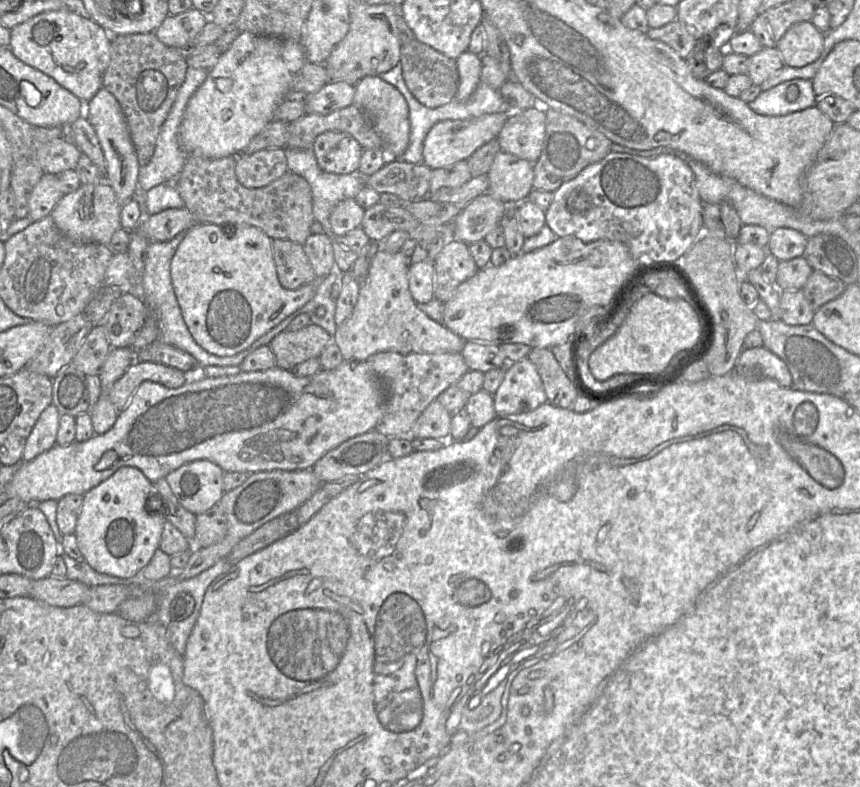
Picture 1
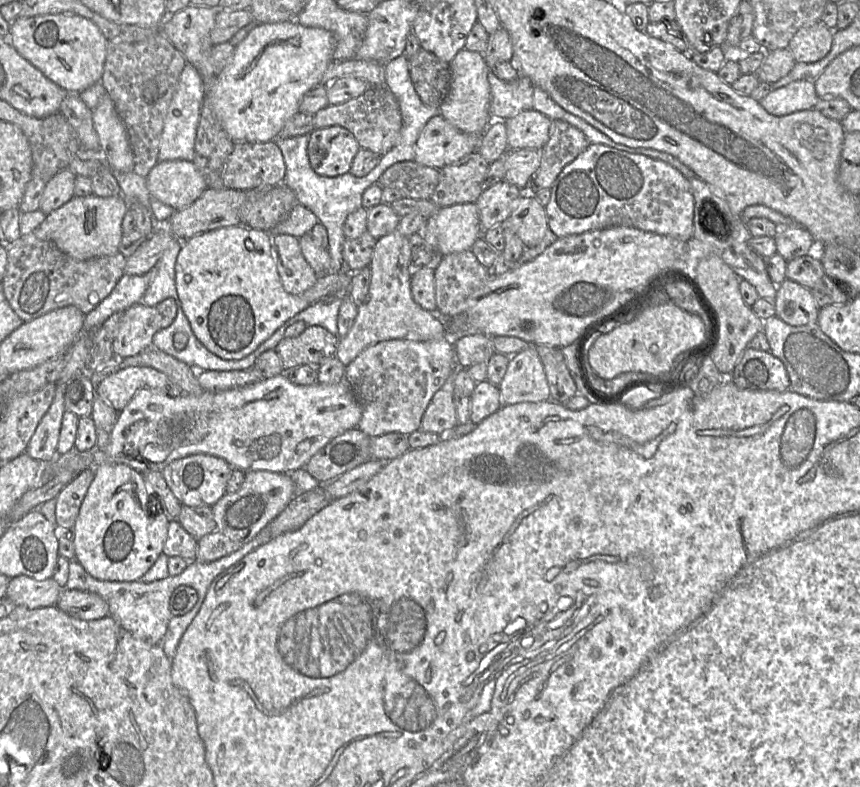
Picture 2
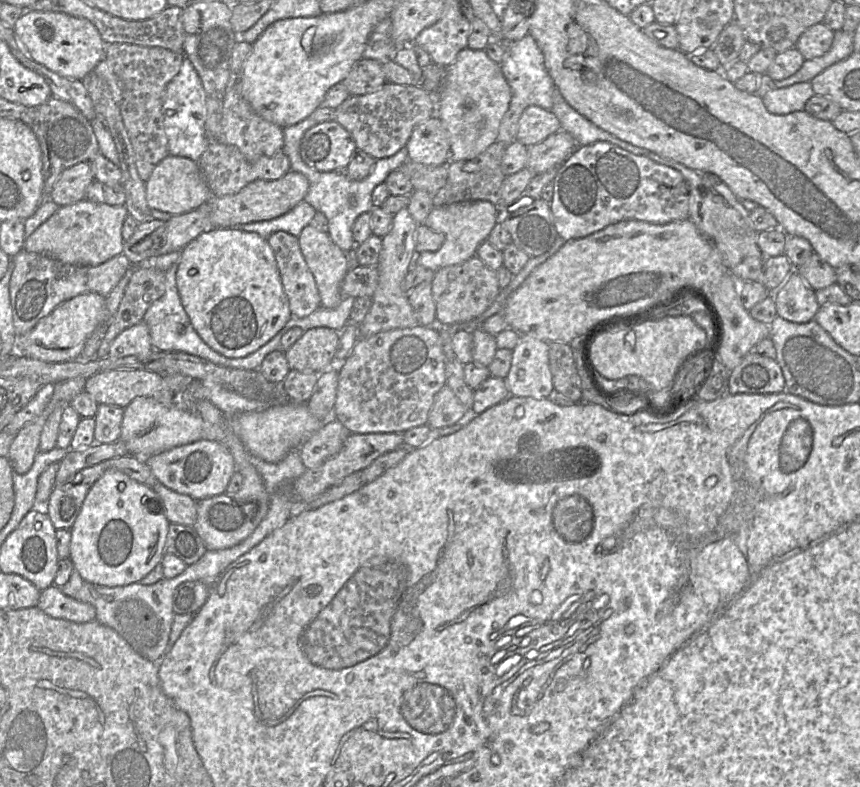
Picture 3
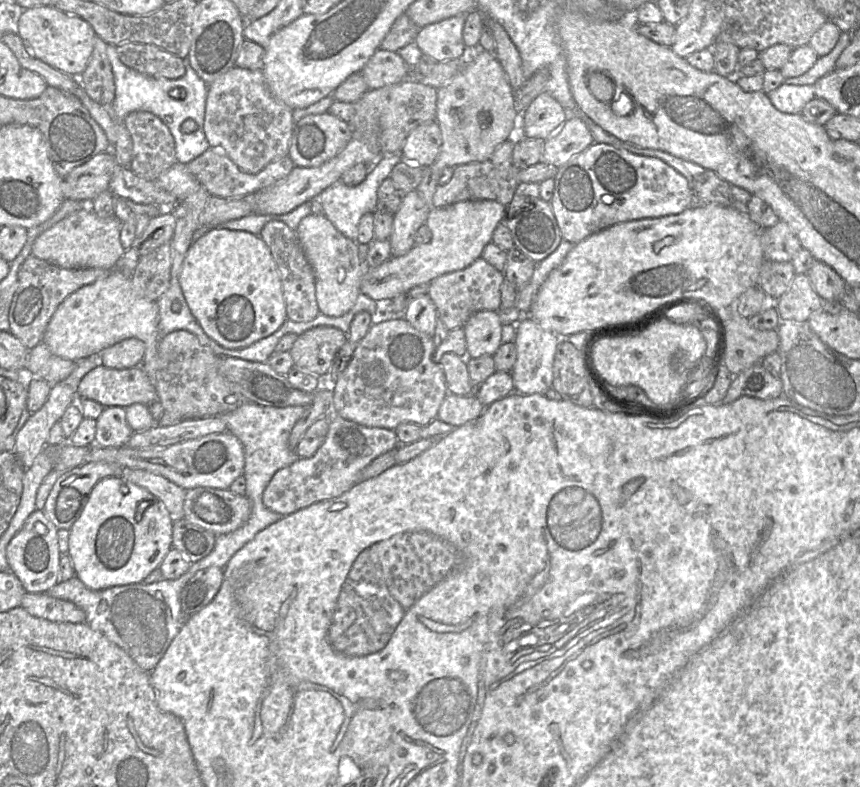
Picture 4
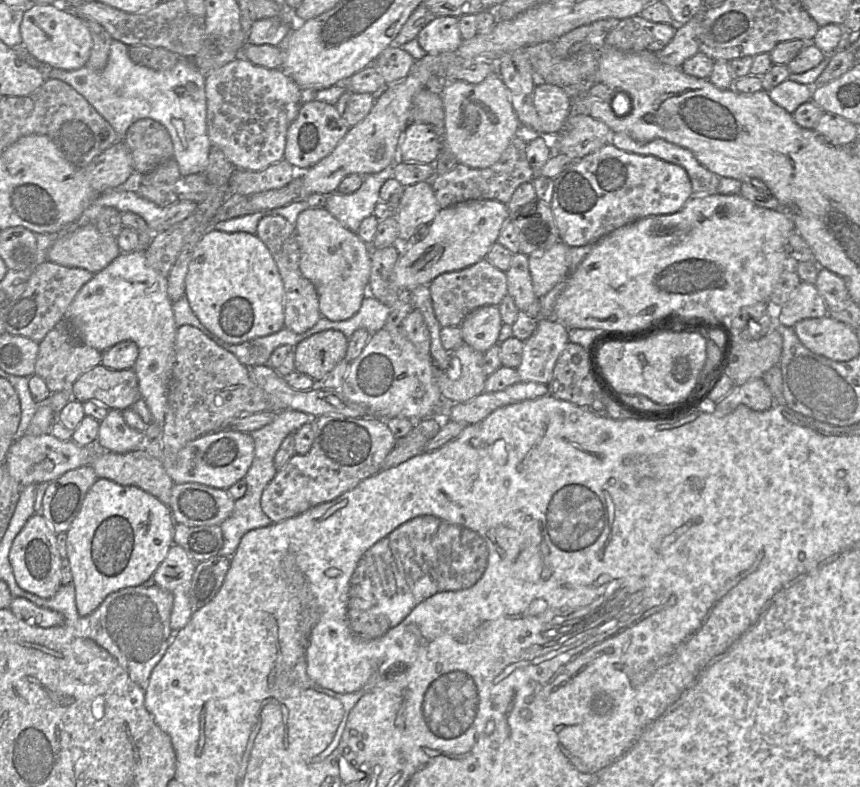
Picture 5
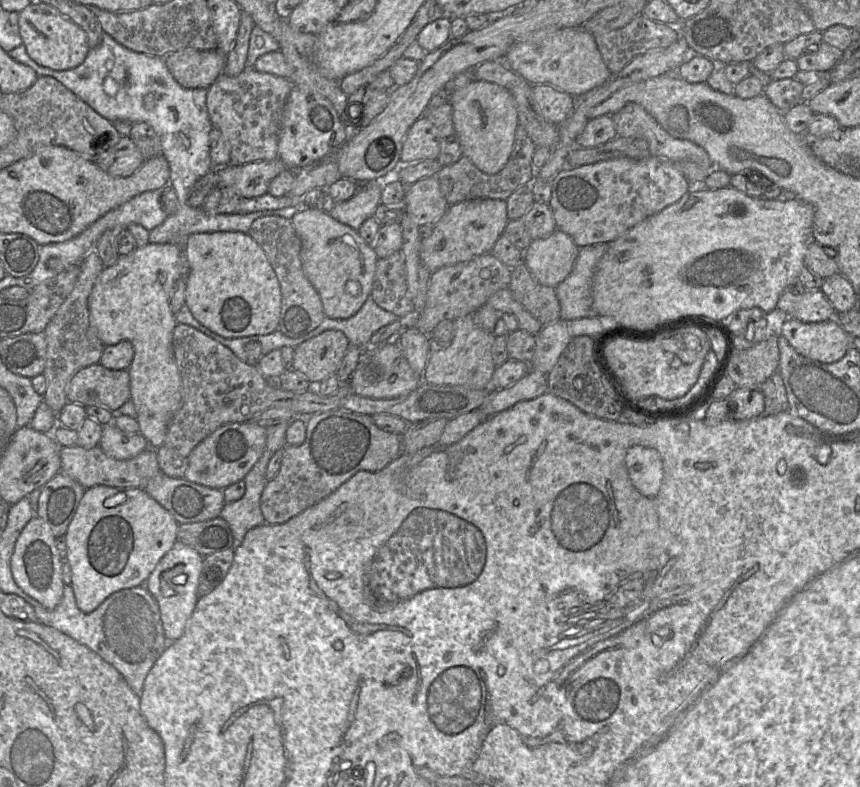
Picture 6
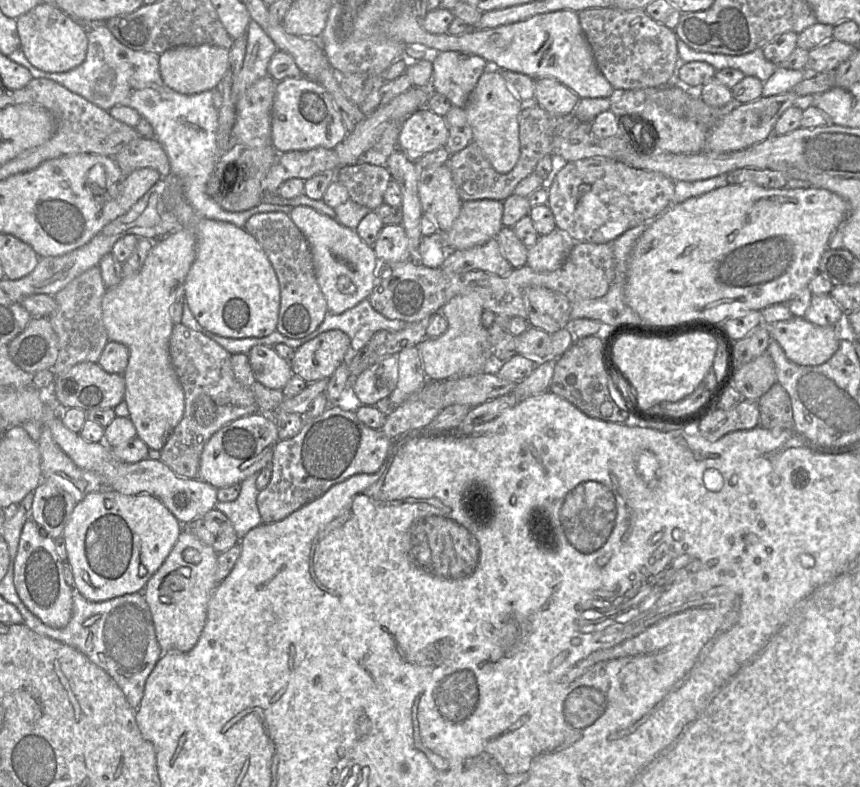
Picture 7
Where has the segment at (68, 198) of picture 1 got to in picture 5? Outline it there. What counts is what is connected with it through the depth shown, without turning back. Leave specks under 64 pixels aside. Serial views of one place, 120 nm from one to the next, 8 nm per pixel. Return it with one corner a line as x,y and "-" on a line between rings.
95,223
63,234
47,252
47,260
65,267
80,267
93,275
121,254
117,238
102,234

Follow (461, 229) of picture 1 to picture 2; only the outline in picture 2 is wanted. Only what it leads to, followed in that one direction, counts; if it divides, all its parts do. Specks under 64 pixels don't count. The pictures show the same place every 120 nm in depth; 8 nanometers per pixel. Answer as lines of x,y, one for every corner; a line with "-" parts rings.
500,181
485,189
475,204
479,211
482,234
483,231
502,224
510,216
523,190
506,181

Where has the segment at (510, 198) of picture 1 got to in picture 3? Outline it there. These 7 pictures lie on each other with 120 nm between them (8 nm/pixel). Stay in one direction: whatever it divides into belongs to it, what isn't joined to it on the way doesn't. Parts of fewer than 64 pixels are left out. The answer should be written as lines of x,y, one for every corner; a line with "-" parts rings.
560,130
542,142
528,147
526,168
534,174
540,174
559,167
577,146
577,142
570,133

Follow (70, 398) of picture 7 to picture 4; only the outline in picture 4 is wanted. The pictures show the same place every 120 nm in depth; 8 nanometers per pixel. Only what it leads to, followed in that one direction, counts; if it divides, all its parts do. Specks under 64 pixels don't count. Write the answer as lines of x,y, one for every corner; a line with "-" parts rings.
97,365
89,371
76,387
78,398
88,398
105,407
126,408
132,404
145,404
158,401
156,387
146,372
140,367
112,369

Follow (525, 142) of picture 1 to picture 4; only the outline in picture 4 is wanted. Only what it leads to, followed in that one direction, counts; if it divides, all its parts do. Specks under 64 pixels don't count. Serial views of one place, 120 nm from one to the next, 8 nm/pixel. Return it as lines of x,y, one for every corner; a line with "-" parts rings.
549,93
539,94
520,116
525,138
547,140
569,118
570,113

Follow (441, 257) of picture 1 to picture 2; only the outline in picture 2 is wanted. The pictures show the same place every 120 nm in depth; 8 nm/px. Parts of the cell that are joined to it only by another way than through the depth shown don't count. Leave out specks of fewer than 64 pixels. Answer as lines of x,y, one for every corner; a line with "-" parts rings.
471,250
443,256
440,264
434,270
438,313
443,316
465,314
466,310
477,299
477,290
486,283
491,275
491,270
485,268

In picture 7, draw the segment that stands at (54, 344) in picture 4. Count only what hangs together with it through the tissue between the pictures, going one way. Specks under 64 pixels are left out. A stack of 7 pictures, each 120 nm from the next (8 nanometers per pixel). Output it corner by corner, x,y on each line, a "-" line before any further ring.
179,227
163,238
153,241
141,269
135,274
122,277
121,281
107,288
102,298
102,320
110,341
120,342
129,349
128,365
123,373
125,380
124,401
137,437
151,450
160,451
184,413
184,391
173,368
169,353
169,341
173,330
171,304
183,295
186,275
196,256
196,240
191,230

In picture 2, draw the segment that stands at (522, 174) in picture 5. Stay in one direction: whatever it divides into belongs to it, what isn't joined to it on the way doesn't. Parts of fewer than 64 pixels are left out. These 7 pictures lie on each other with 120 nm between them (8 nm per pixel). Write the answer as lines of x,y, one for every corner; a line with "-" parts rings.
476,150
457,162
443,167
439,170
439,181
430,200
438,207
475,203
484,191
483,182
489,165
490,164
481,156
478,150

